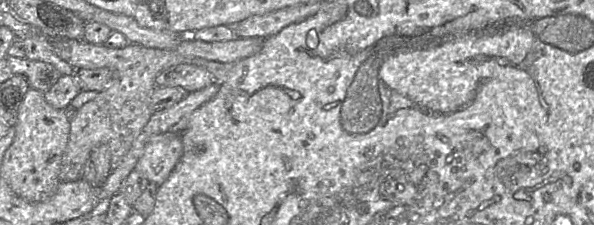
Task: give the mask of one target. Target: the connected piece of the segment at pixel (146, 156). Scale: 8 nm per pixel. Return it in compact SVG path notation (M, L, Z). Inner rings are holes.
M162 133L149 141L134 169L150 183L160 186L168 179L182 154L183 144L180 133Z

